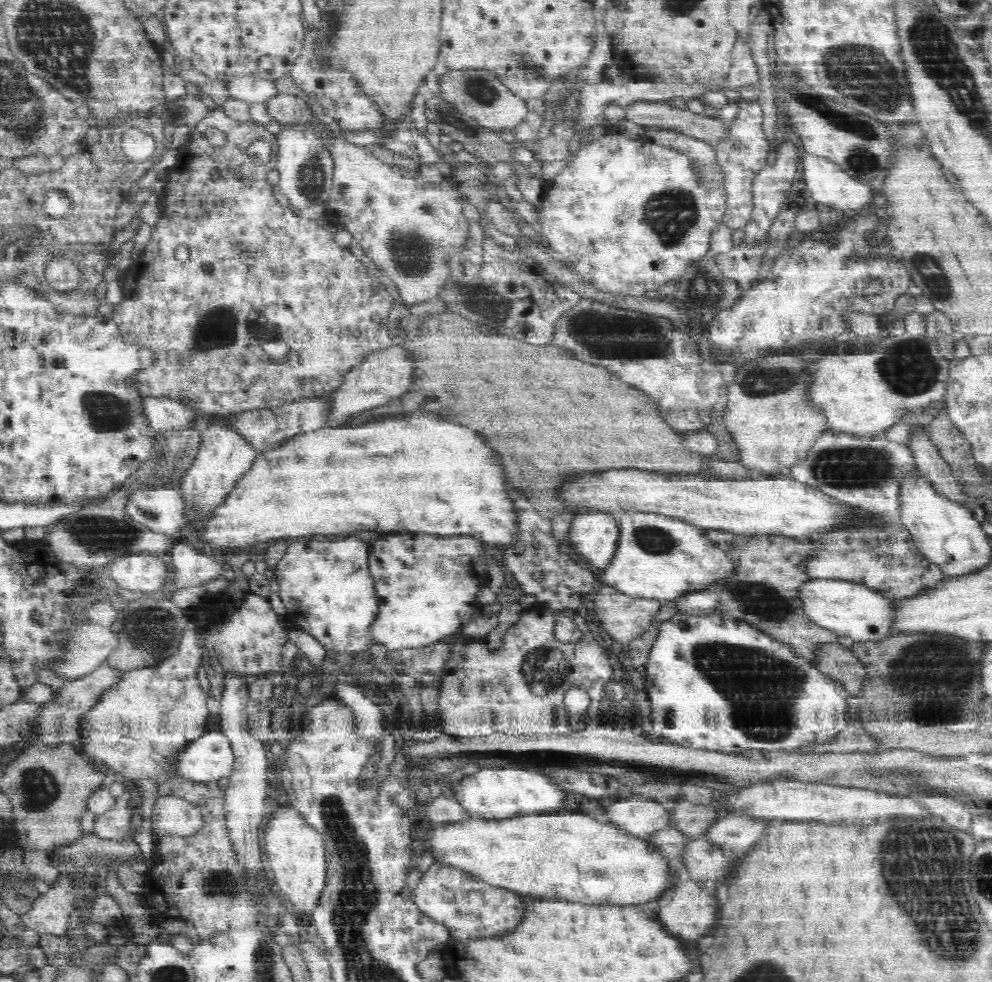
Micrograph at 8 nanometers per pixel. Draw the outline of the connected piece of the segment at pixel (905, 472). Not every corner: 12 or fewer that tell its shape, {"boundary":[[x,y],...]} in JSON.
{"boundary":[[824,431],[796,480],[874,512],[922,479],[909,442]]}

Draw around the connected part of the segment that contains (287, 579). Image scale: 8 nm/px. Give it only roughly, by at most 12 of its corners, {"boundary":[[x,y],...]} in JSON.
{"boundary":[[297,537],[275,568],[287,613],[330,652],[376,646],[371,546]]}

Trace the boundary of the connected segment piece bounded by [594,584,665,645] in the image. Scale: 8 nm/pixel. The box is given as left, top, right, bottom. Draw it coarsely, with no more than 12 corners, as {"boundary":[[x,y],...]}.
{"boundary":[[603,584],[594,608],[613,640],[648,631],[664,602]]}

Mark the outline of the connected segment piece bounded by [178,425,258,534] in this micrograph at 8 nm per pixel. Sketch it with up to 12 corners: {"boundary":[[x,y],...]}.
{"boundary":[[208,425],[178,482],[203,533],[258,453],[226,425]]}

